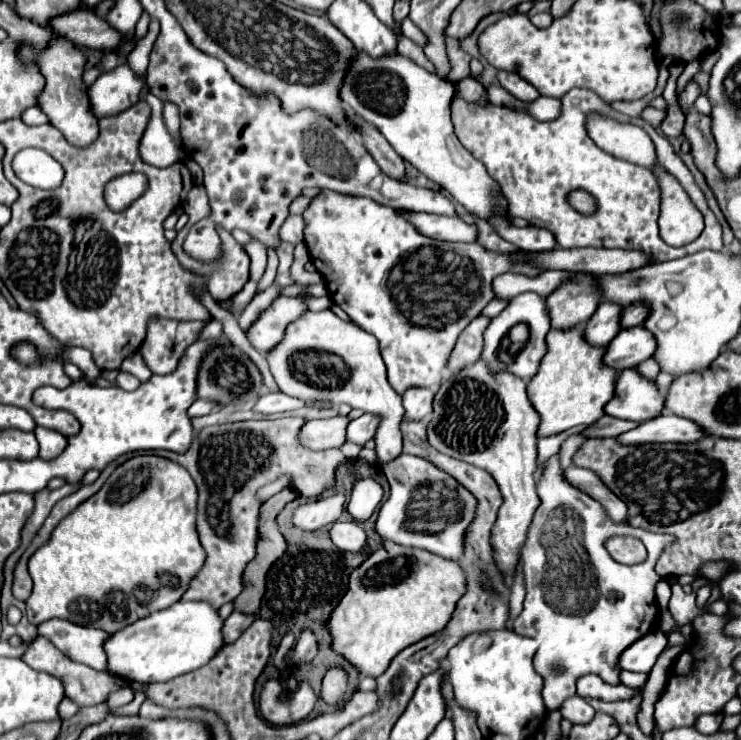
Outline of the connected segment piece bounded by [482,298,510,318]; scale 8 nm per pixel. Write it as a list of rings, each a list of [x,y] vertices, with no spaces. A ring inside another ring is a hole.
[[[494,298],[486,308],[484,308],[484,316],[490,316],[490,318],[494,318],[494,316],[498,316],[506,306],[508,306],[510,302],[508,300],[498,300],[498,298]]]

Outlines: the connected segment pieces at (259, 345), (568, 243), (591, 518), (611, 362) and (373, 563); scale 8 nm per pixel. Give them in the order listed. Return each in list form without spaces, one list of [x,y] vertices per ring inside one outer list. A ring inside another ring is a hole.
[[[288,296],[278,298],[268,310],[262,312],[262,316],[248,330],[246,336],[250,344],[262,356],[266,356],[266,352],[270,352],[270,348],[278,346],[278,342],[282,340],[286,326],[294,322],[298,316],[302,316],[302,312],[308,312],[308,306],[302,298],[288,298]]]
[[[574,88],[562,98],[562,116],[554,122],[540,122],[526,114],[526,110],[512,110],[496,104],[476,104],[462,98],[454,98],[452,122],[458,140],[476,160],[488,166],[490,176],[502,182],[502,192],[510,204],[516,204],[516,216],[528,220],[534,226],[542,226],[556,236],[560,248],[624,248],[642,250],[652,256],[654,262],[682,258],[700,250],[724,250],[722,228],[708,208],[704,192],[694,182],[692,172],[674,152],[672,144],[660,136],[646,120],[628,118],[610,108],[610,102],[594,96],[586,88]],[[592,112],[602,112],[622,122],[634,122],[646,130],[654,140],[658,164],[666,168],[686,190],[694,206],[704,216],[704,232],[682,248],[668,246],[658,236],[658,208],[660,208],[660,186],[648,168],[638,168],[626,160],[618,160],[608,152],[602,152],[586,134],[586,118]],[[584,190],[596,200],[592,214],[580,214],[568,204],[568,194]]]
[[[558,454],[550,456],[544,462],[544,472],[536,482],[536,488],[542,504],[534,514],[526,544],[522,548],[526,598],[522,614],[514,620],[514,632],[526,638],[534,638],[540,644],[532,664],[534,670],[544,678],[542,698],[546,708],[558,710],[562,700],[576,694],[576,680],[584,674],[600,674],[604,682],[620,684],[620,654],[656,628],[658,602],[654,596],[654,586],[658,584],[660,576],[656,574],[654,566],[662,550],[672,542],[672,536],[654,534],[640,528],[632,528],[630,524],[612,522],[604,512],[602,504],[598,504],[594,498],[590,498],[586,492],[572,486],[564,478]],[[614,536],[634,536],[642,540],[642,544],[648,548],[648,558],[636,566],[624,566],[616,562],[604,546],[606,540]],[[558,666],[564,666],[562,674],[556,672]]]
[[[644,326],[636,328],[624,328],[606,348],[604,362],[616,370],[634,368],[642,360],[648,360],[654,356],[654,338],[650,332],[646,332]]]
[[[386,540],[382,548],[374,550],[370,558],[350,574],[348,592],[344,594],[344,598],[340,600],[340,604],[336,606],[336,610],[328,620],[328,630],[332,634],[332,648],[346,660],[350,660],[362,676],[378,678],[380,674],[384,674],[390,660],[406,646],[416,644],[418,640],[444,630],[464,592],[466,592],[466,574],[462,572],[456,560],[452,562],[442,556],[438,558],[422,548],[406,548]]]

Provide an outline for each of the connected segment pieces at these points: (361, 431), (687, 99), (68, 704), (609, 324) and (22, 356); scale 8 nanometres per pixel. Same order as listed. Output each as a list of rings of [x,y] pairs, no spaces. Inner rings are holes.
[[[362,414],[360,418],[352,420],[348,424],[348,440],[356,444],[366,444],[374,438],[374,432],[378,428],[378,416],[374,414]]]
[[[690,80],[690,82],[686,84],[686,88],[678,94],[678,106],[680,106],[680,110],[686,114],[688,108],[694,104],[694,100],[696,100],[698,96],[700,96],[700,86],[698,86],[698,82]]]
[[[62,698],[62,702],[58,704],[58,714],[60,714],[60,718],[62,718],[62,720],[72,718],[76,712],[78,712],[78,706],[76,706],[70,698]]]
[[[602,302],[586,324],[586,340],[594,346],[606,346],[622,330],[618,328],[620,314],[622,314],[620,304]]]
[[[24,342],[14,348],[14,356],[16,356],[22,364],[34,364],[34,362],[40,360],[40,358],[38,358],[38,350],[36,350],[32,344],[24,344]]]

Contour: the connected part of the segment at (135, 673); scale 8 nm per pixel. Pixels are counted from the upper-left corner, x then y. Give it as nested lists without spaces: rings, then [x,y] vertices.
[[[182,600],[112,634],[104,644],[108,654],[108,672],[136,682],[166,682],[178,674],[198,670],[224,648],[222,626],[224,620],[208,602]]]

